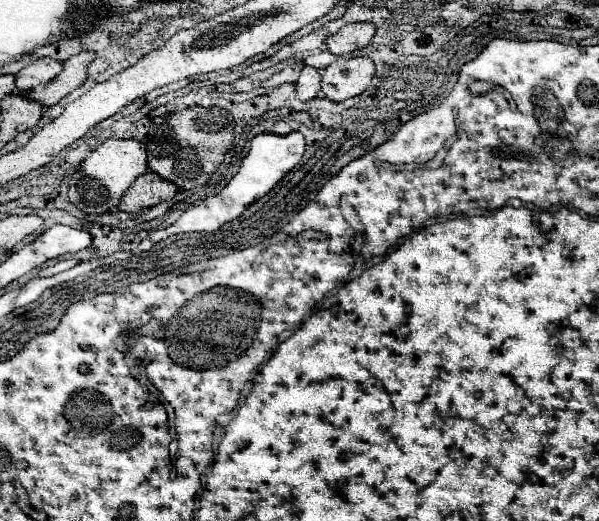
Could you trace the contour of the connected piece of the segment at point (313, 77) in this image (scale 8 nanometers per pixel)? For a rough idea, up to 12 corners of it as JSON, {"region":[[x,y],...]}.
{"region":[[304,67],[296,81],[300,101],[312,101],[320,91],[320,73]]}

